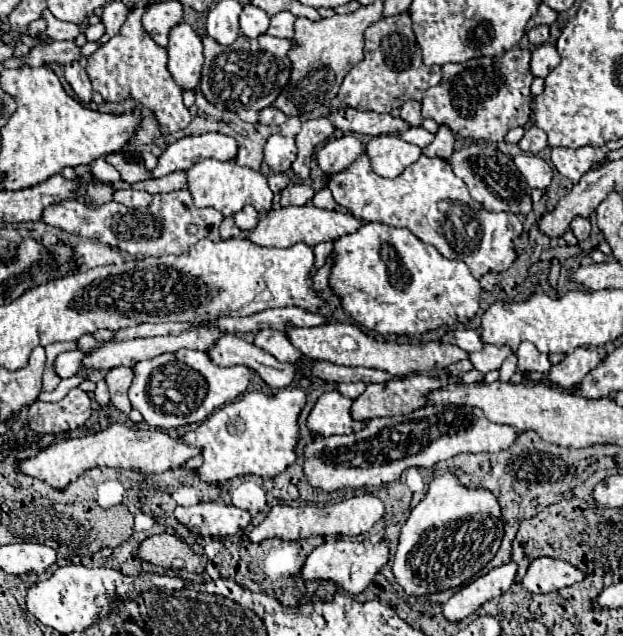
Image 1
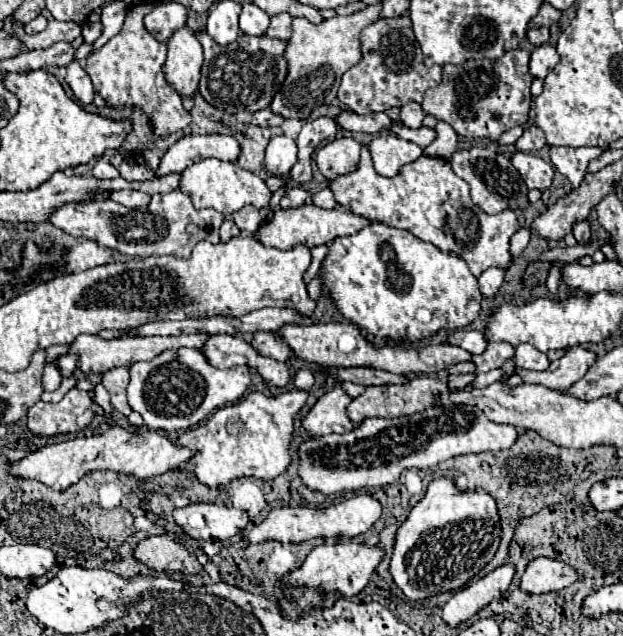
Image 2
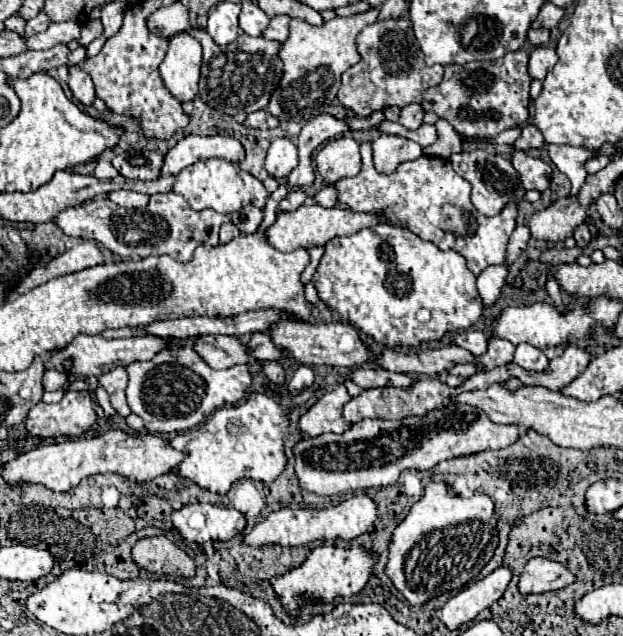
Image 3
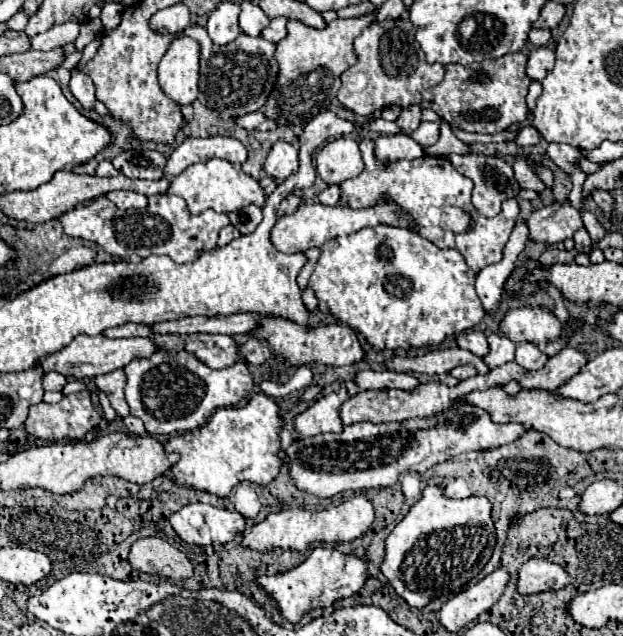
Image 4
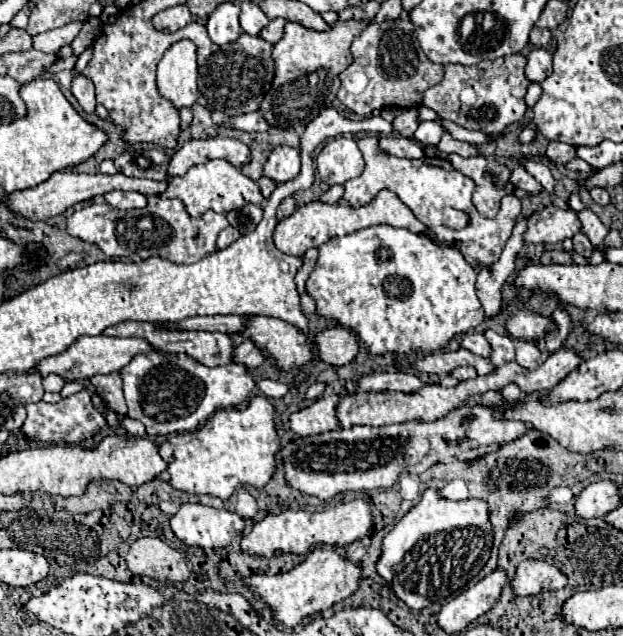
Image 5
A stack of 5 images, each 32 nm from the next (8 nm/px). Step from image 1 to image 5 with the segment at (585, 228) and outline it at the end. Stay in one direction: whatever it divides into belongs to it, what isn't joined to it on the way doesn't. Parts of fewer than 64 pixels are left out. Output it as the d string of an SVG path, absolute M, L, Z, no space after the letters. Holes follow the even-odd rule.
M580 230L580 232L576 232L576 236L572 236L572 242L574 242L574 250L578 252L578 254L582 254L582 256L586 256L586 258L590 258L590 254L592 254L592 244L590 244L590 240L588 240L588 236Z

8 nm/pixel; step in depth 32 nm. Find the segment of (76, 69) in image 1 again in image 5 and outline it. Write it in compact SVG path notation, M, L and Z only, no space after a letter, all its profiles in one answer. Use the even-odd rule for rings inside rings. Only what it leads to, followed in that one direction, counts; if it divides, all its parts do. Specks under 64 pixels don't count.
M74 74L72 94L80 102L80 106L84 108L84 112L88 112L88 114L94 112L96 98L94 98L94 84L92 84L92 80L88 80L84 74Z

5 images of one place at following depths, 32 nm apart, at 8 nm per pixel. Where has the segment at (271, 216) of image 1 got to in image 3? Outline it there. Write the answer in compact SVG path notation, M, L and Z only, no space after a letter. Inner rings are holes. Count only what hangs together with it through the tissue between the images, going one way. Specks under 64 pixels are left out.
M302 204L294 212L278 212L274 224L266 230L266 240L276 250L292 252L292 250L296 250L300 246L304 246L304 248L324 246L328 240L332 240L336 236L356 234L358 230L362 230L366 226L374 226L376 222L386 222L386 220L380 218L380 216L362 214L362 212L354 212L354 210L338 208L338 206L336 208L322 208L318 204Z

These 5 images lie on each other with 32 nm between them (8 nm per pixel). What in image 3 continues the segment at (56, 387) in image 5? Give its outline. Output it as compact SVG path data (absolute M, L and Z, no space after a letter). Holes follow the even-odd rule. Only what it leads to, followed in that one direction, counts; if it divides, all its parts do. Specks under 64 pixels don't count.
M46 369L42 378L42 385L44 391L56 391L59 390L68 380L68 377L64 373L60 373L53 369Z

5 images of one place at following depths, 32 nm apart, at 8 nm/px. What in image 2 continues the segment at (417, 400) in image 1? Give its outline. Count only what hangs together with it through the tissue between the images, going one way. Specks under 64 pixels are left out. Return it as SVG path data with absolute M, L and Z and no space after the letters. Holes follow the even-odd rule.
M414 376L408 380L408 384L382 384L382 386L368 386L358 398L352 400L348 406L348 418L352 422L362 422L366 418L398 418L422 412L436 404L436 394L448 390L446 382L440 378L428 378L428 376Z

